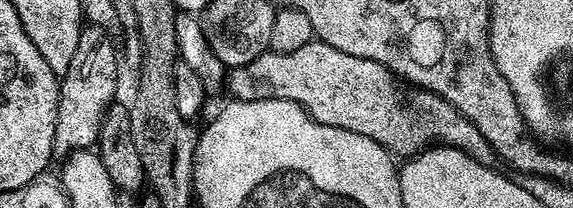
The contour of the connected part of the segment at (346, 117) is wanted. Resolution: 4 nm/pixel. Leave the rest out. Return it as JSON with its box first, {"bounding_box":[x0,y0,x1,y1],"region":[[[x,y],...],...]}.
{"bounding_box":[226,40,494,166],"region":[[[313,40],[310,44],[302,44],[302,48],[298,48],[295,52],[274,52],[269,49],[264,54],[258,56],[252,63],[248,63],[245,66],[240,66],[233,69],[226,78],[226,90],[233,99],[242,102],[253,102],[254,100],[266,100],[267,98],[277,98],[278,100],[290,100],[296,102],[303,108],[306,113],[316,122],[322,124],[330,124],[331,126],[337,126],[338,128],[346,128],[350,132],[358,132],[362,136],[370,136],[370,140],[374,140],[378,144],[382,144],[393,155],[401,156],[400,154],[408,154],[404,156],[415,156],[420,153],[421,150],[428,149],[429,146],[440,143],[445,146],[457,146],[462,152],[469,154],[474,160],[478,160],[482,164],[492,166],[494,162],[494,155],[492,153],[492,146],[486,140],[486,136],[482,136],[482,132],[474,126],[474,124],[466,116],[454,108],[454,104],[450,104],[446,100],[442,100],[436,94],[430,94],[427,92],[416,92],[416,95],[412,98],[412,106],[408,102],[403,102],[400,99],[400,90],[396,87],[397,79],[394,77],[392,71],[387,70],[382,64],[378,64],[374,60],[362,60],[362,56],[350,56],[346,52],[338,52],[338,48],[330,48],[330,44],[319,40]]]}

